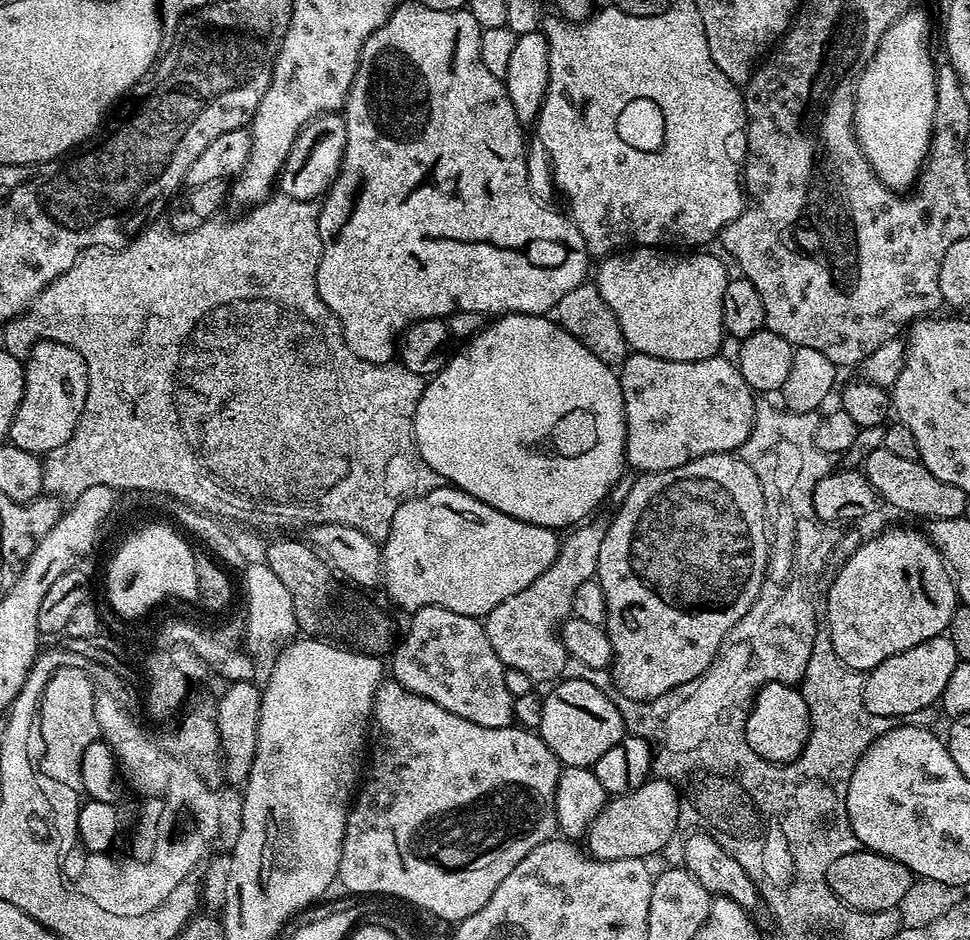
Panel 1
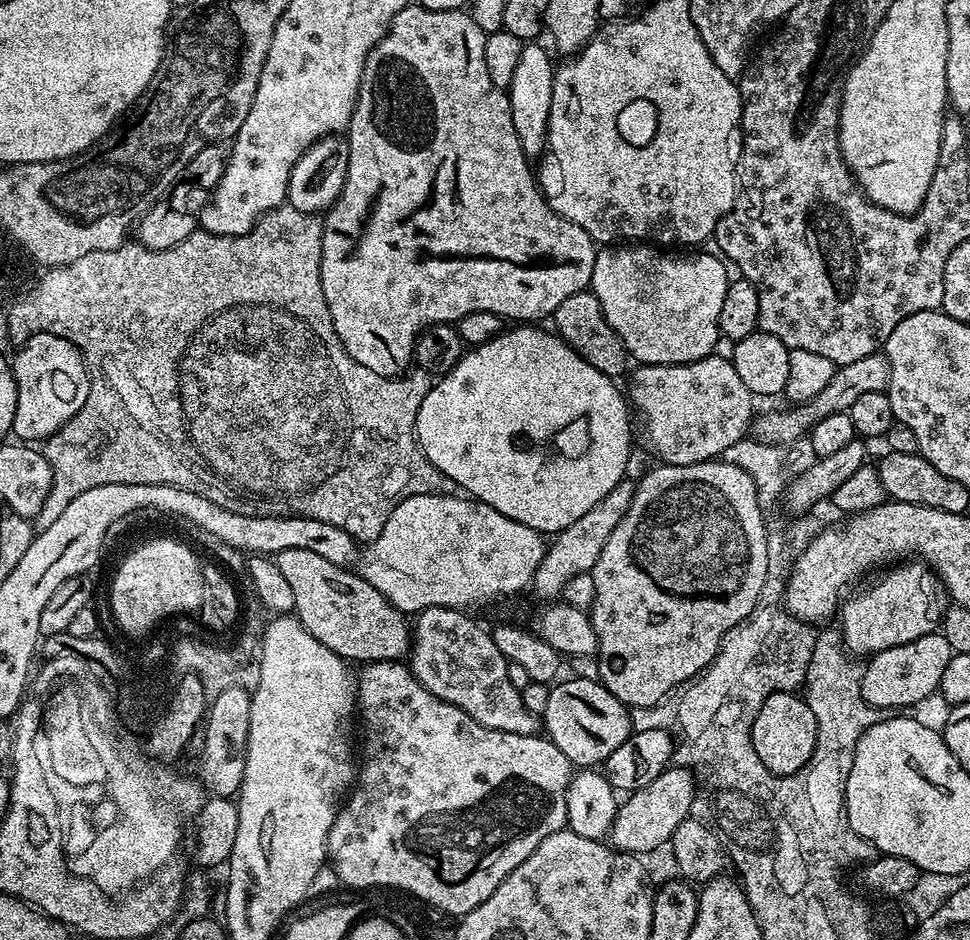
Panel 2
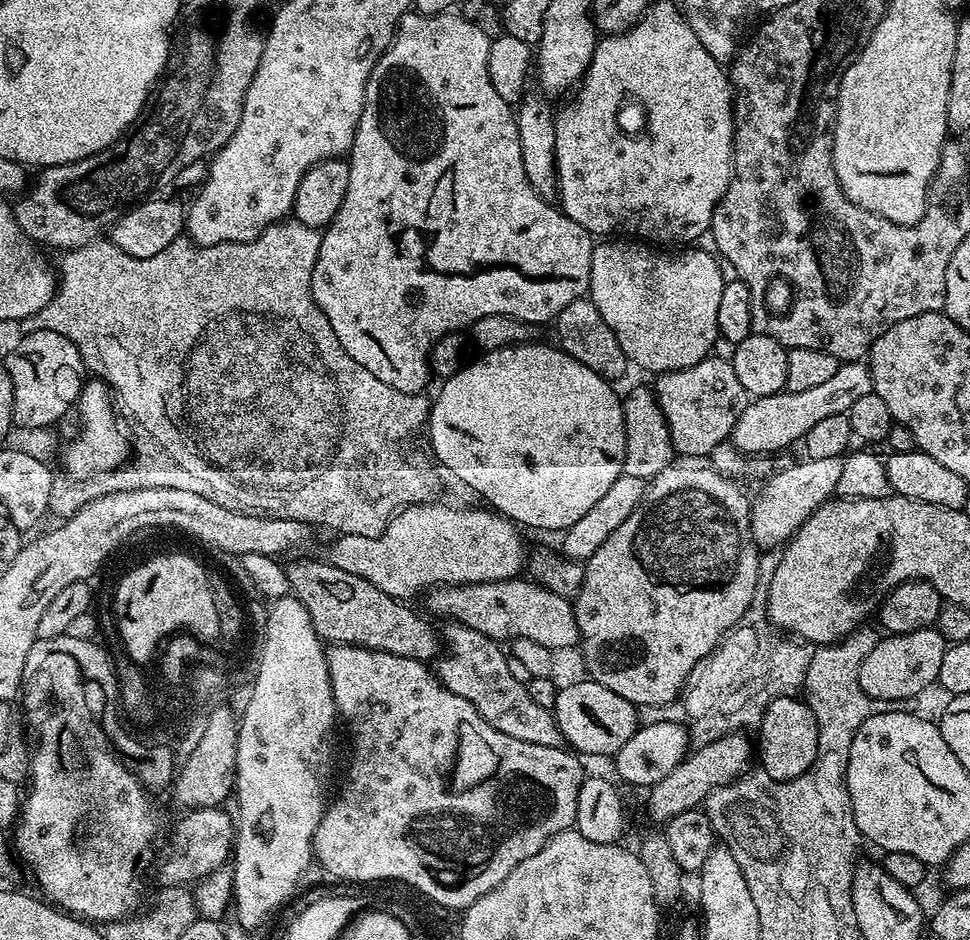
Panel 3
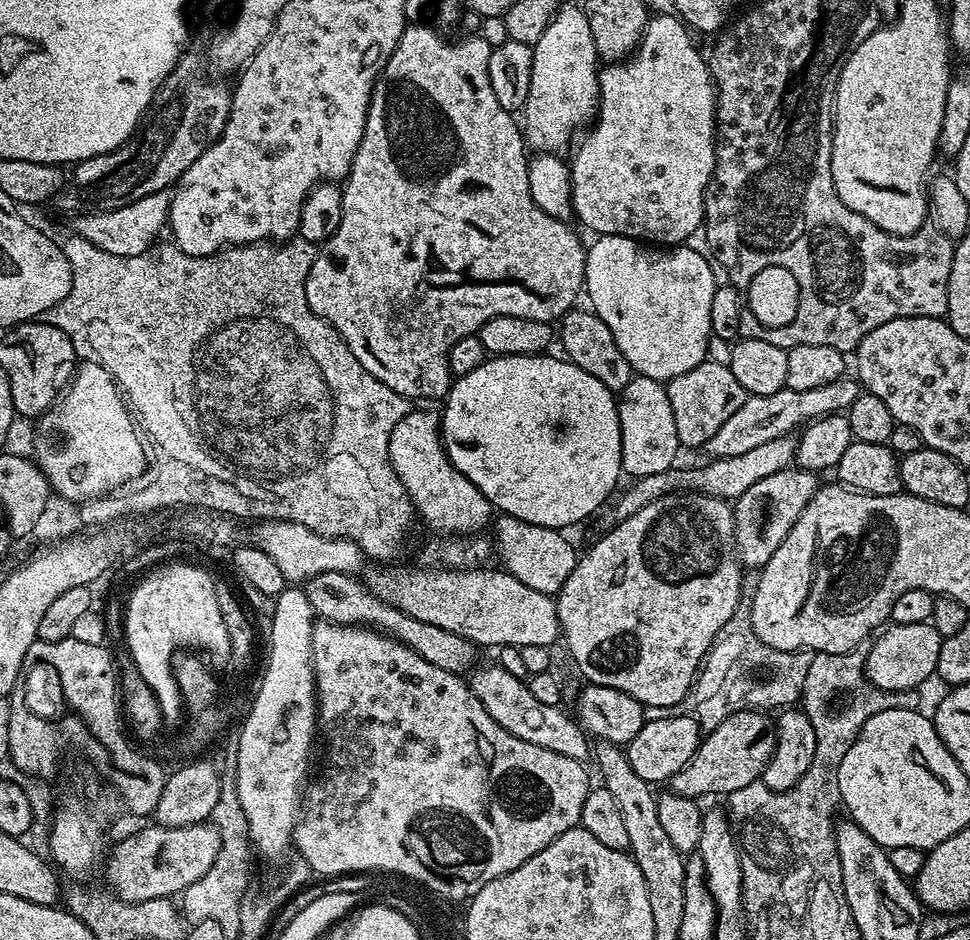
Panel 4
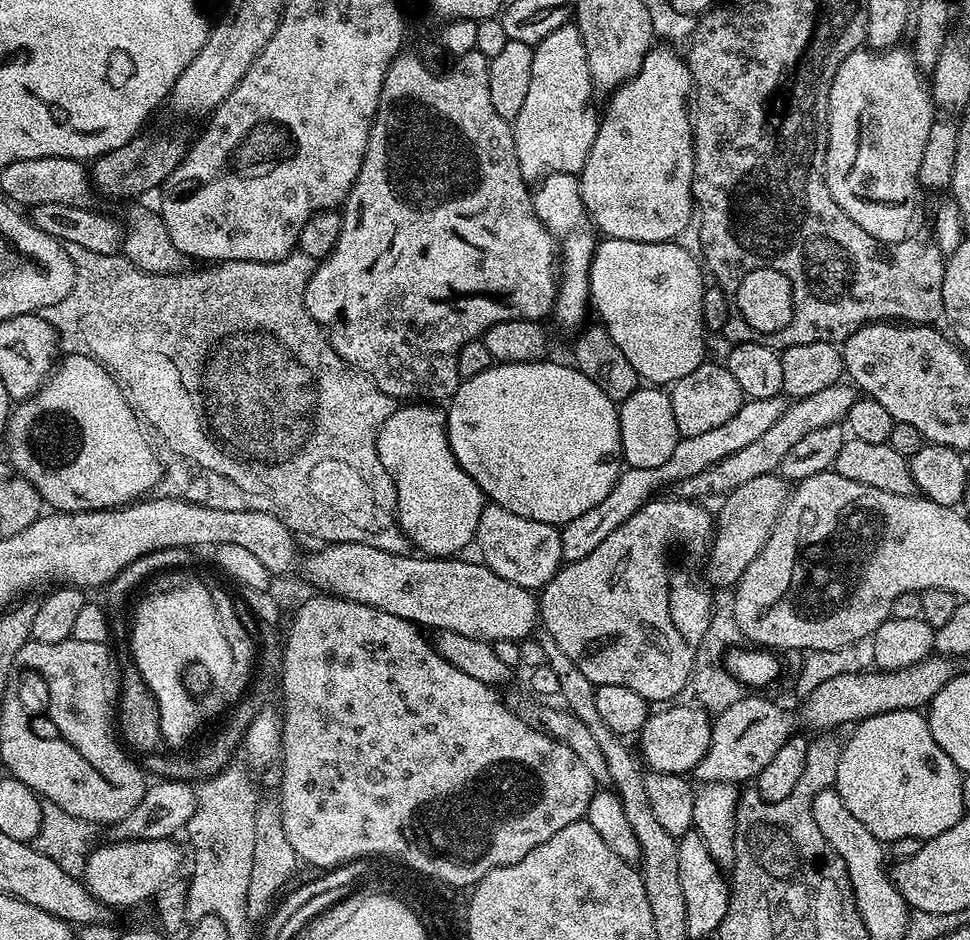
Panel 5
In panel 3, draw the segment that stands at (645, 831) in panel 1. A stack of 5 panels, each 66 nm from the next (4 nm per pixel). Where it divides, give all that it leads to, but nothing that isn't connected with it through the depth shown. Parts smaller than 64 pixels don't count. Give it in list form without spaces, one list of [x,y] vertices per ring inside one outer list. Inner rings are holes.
[[[743,731],[732,732],[726,737],[718,738],[717,741],[709,745],[702,745],[695,750],[689,751],[684,757],[684,761],[662,782],[653,784],[648,796],[648,816],[652,820],[666,822],[678,814],[690,810],[691,808],[700,808],[704,799],[716,788],[726,786],[734,782],[739,776],[749,771],[751,762],[754,760],[754,744],[747,740]]]

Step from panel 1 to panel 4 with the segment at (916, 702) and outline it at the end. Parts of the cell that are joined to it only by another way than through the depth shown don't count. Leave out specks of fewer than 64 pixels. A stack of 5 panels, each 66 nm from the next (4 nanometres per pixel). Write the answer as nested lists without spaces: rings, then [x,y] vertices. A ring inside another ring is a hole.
[[[931,622],[926,624],[889,623],[872,640],[869,656],[864,664],[867,683],[882,691],[901,694],[908,694],[908,691],[911,693],[918,689],[926,678],[936,672],[941,639],[938,630]]]

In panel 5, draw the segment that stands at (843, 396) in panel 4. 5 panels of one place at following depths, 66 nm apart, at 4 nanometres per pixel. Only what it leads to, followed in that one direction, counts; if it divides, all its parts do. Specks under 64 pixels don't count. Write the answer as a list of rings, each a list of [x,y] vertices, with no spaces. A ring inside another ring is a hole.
[[[780,396],[761,400],[745,399],[738,414],[722,422],[722,426],[714,426],[714,430],[706,430],[706,434],[694,434],[680,439],[674,448],[674,454],[662,466],[656,466],[654,469],[625,467],[616,480],[616,485],[610,490],[610,494],[606,494],[606,498],[602,498],[602,502],[594,506],[594,510],[586,510],[586,514],[578,514],[578,518],[574,518],[560,528],[565,561],[586,558],[590,550],[602,546],[602,541],[609,534],[614,534],[614,530],[618,530],[618,526],[622,526],[626,518],[630,518],[642,505],[653,499],[659,493],[656,492],[659,488],[664,488],[667,484],[668,487],[675,486],[679,480],[692,478],[694,474],[702,474],[702,470],[722,462],[722,458],[730,458],[730,454],[738,454],[738,450],[750,446],[750,442],[754,442],[761,434],[766,434],[766,430],[770,430],[770,426],[778,422],[785,407],[785,401]]]

